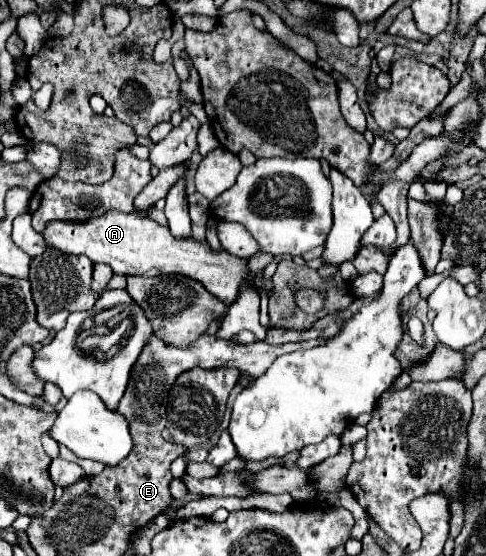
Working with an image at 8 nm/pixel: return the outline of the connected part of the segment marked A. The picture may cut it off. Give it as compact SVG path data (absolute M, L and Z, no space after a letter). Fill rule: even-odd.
M111 210L99 218L87 222L47 222L43 230L47 246L67 254L83 254L93 262L103 262L113 268L115 274L159 276L159 274L183 274L203 282L203 286L225 304L237 298L239 286L247 276L247 260L223 252L213 252L207 242L195 238L173 238L167 226L141 214L123 214Z

